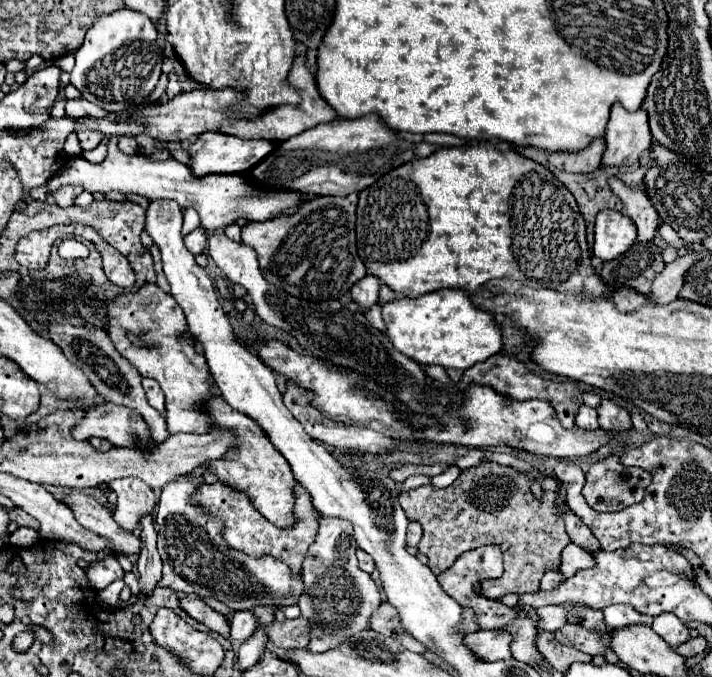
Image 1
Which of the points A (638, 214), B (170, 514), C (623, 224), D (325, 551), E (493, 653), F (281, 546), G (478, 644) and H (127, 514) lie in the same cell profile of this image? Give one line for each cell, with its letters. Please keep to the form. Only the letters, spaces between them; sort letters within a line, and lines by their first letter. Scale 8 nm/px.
A
B
C
D
E G
F
H

